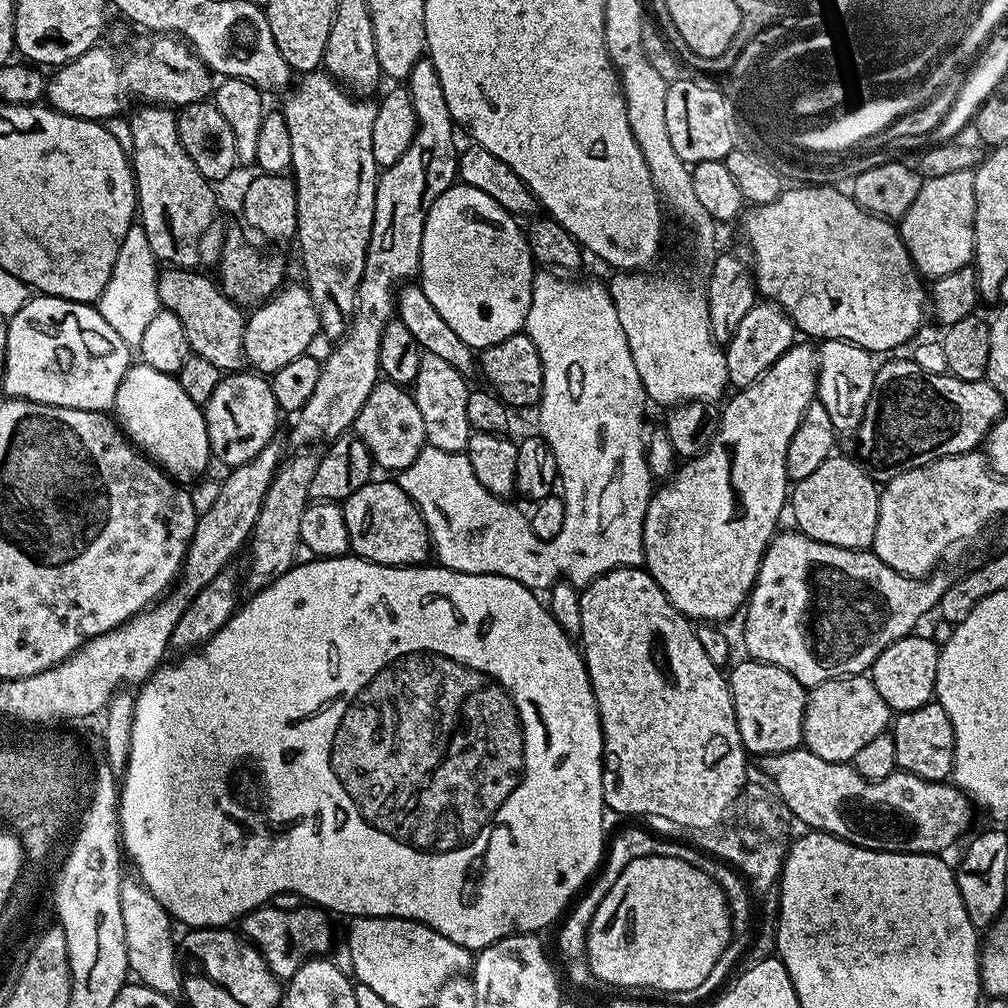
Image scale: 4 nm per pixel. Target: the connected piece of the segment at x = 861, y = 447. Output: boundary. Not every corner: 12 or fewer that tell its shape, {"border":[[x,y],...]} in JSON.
{"border":[[877,367],[854,433],[877,481],[977,451],[1005,415],[987,379]]}

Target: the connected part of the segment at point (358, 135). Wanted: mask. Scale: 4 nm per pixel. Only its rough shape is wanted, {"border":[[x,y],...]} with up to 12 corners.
{"border":[[323,70],[282,111],[294,240],[321,333],[356,309],[376,104]]}

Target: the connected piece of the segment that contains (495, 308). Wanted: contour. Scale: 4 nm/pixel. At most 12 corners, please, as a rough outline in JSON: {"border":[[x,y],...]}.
{"border":[[459,182],[430,206],[418,283],[474,350],[517,335],[521,221]]}

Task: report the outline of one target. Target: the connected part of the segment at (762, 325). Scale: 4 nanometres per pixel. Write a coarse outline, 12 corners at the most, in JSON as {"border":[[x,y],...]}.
{"border":[[761,299],[726,342],[733,389],[761,380],[797,343],[783,308]]}

